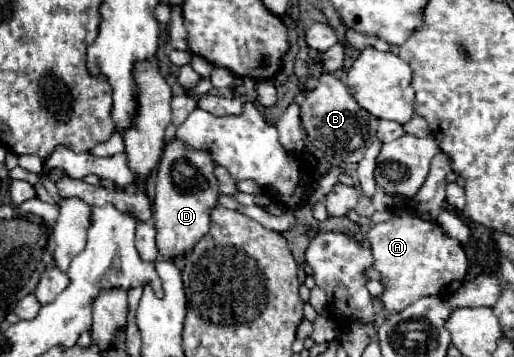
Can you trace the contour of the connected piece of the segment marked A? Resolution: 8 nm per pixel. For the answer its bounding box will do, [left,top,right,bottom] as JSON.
[367,209,469,315]

